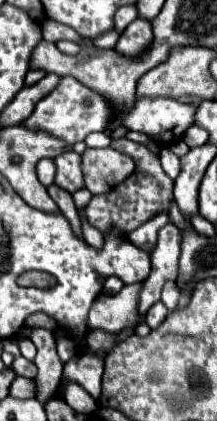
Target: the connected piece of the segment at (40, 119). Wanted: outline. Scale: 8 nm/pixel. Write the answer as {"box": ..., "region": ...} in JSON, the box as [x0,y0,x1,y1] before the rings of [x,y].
{"box":[22,76,112,144],"region":[[[64,76],[60,80],[58,88],[54,88],[52,94],[42,98],[36,104],[34,112],[22,124],[30,130],[42,130],[54,138],[66,140],[68,144],[76,144],[76,142],[84,140],[90,132],[102,132],[106,128],[110,114],[112,114],[112,110],[106,106],[106,100],[100,94],[92,92],[90,88],[80,84],[72,76]]]}

